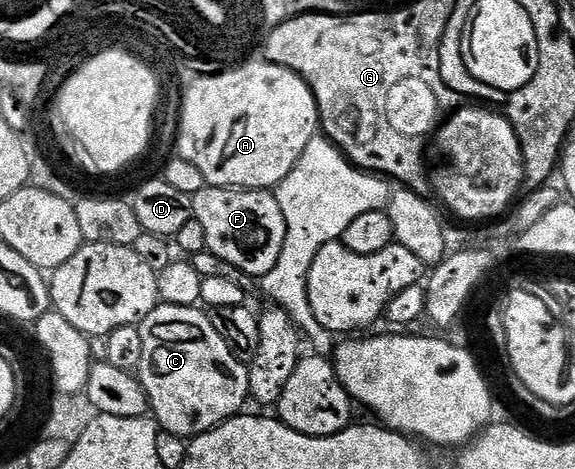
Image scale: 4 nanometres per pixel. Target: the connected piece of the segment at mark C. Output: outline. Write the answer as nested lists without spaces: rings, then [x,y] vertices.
[[[161,303],[151,313],[147,313],[145,319],[140,320],[139,337],[143,339],[143,357],[139,361],[136,374],[139,376],[141,387],[145,391],[148,410],[151,412],[152,418],[161,431],[166,431],[172,435],[179,436],[181,439],[191,441],[195,436],[207,433],[211,428],[217,427],[221,423],[226,423],[233,416],[242,414],[244,407],[241,406],[250,398],[248,389],[248,366],[239,362],[231,353],[231,349],[227,349],[227,341],[223,341],[223,337],[219,337],[219,333],[215,333],[215,325],[211,325],[208,314],[200,306],[180,307],[179,305]]]

